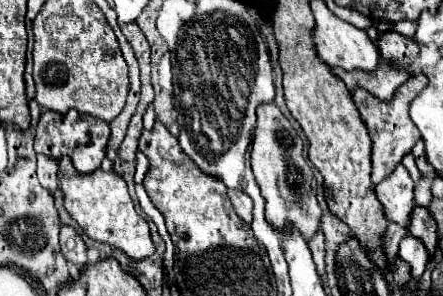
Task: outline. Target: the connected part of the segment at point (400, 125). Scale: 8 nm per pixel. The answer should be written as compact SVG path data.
M413 74L395 94L395 98L391 102L379 102L377 98L373 98L371 94L367 94L365 90L355 90L353 100L357 110L361 112L361 118L369 130L371 142L373 142L373 154L371 154L371 162L373 162L373 172L371 172L371 180L373 184L379 184L385 176L391 174L391 170L395 170L395 166L401 162L401 158L411 152L411 148L415 146L415 142L421 138L417 126L411 122L409 116L409 106L411 100L427 86L427 76L425 74Z

